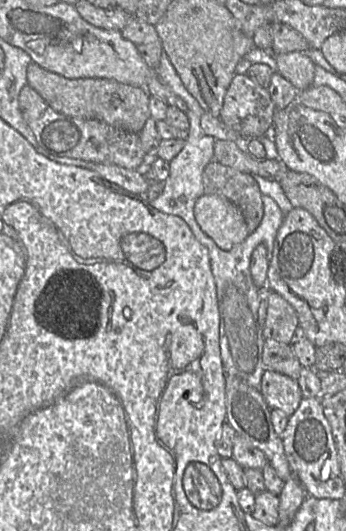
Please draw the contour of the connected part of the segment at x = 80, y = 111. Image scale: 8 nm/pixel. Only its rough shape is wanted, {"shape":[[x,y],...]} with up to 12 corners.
{"shape":[[31,62],[53,110],[137,134],[150,95],[113,79],[70,79]]}

